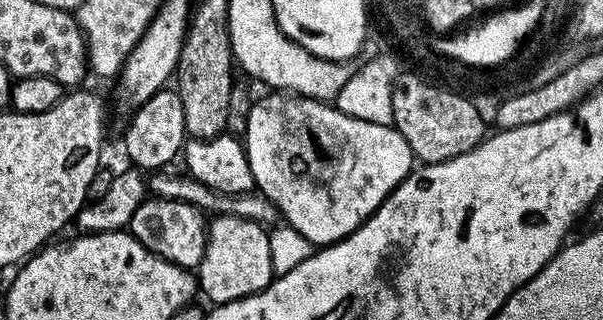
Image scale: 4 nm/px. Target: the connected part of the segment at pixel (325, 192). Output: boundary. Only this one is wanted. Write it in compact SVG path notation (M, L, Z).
M296 94L271 95L275 96L267 96L264 100L260 100L260 98L256 99L251 108L251 113L248 116L245 147L247 150L249 170L253 170L256 185L260 189L271 190L267 188L275 188L275 192L273 191L273 199L275 205L279 208L280 217L286 223L291 224L293 230L305 234L305 238L309 238L309 242L313 246L336 244L338 240L343 240L349 234L353 234L353 230L361 227L378 210L381 202L385 202L385 198L389 198L392 190L413 170L413 157L409 142L405 142L405 138L401 138L401 134L393 126L378 125L374 122L361 121L359 118L350 117L349 114L342 113L337 107L322 100L307 99L306 96Z

